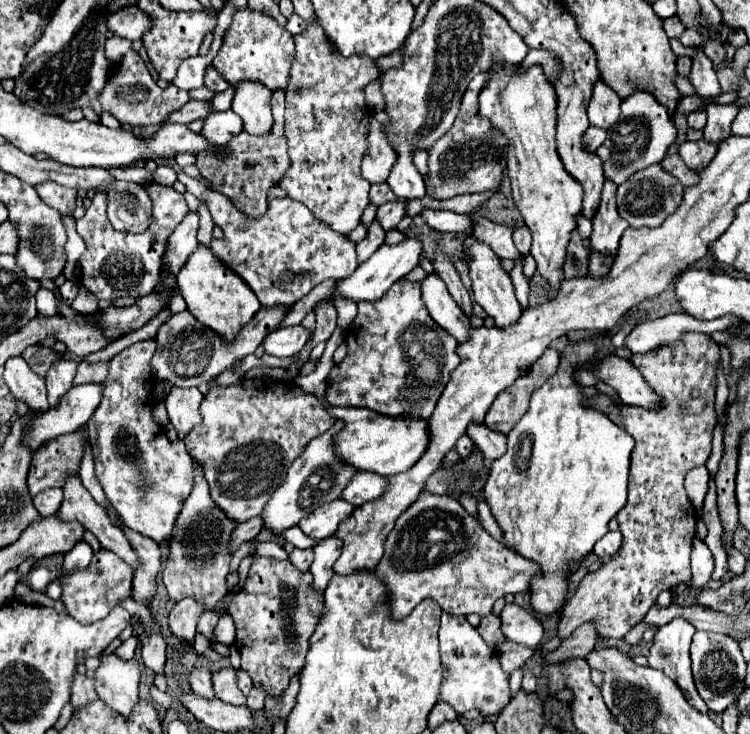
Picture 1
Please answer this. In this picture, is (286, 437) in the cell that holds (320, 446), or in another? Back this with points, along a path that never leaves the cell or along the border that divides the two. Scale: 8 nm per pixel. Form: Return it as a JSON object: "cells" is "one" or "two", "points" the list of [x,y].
{"cells":"two","points":[[295,460],[303,453],[303,449],[306,449],[307,443],[310,443],[311,439],[330,429]]}

